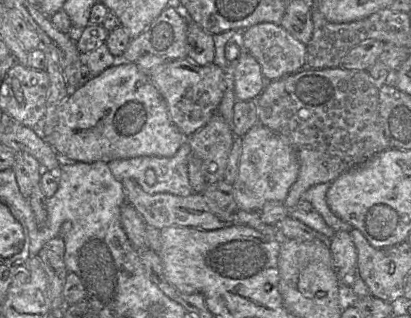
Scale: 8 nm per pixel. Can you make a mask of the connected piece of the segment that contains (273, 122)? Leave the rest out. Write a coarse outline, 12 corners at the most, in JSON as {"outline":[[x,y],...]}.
{"outline":[[366,70],[267,81],[258,123],[287,137],[283,202],[390,148]]}

